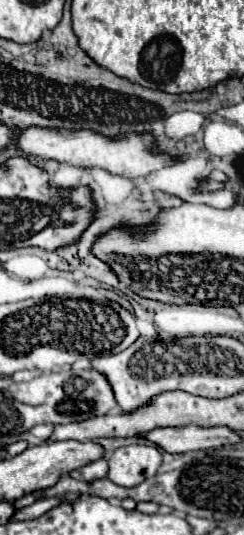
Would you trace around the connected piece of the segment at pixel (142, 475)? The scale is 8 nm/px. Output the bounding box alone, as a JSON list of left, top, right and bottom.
[107,444,161,488]

